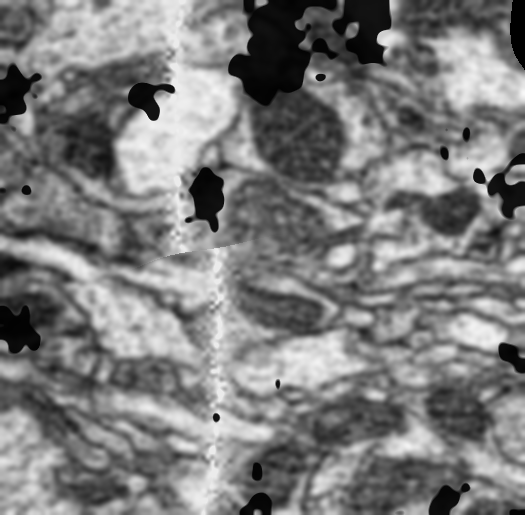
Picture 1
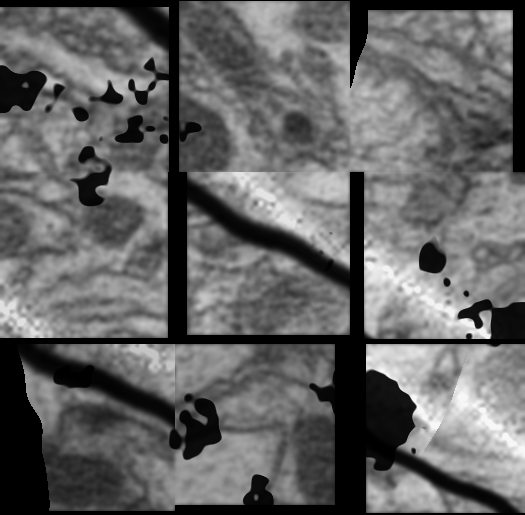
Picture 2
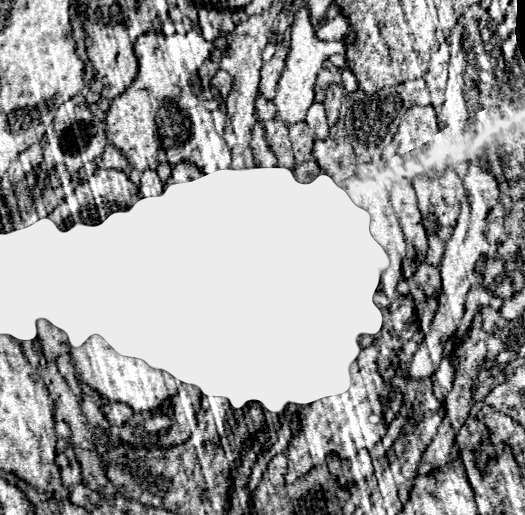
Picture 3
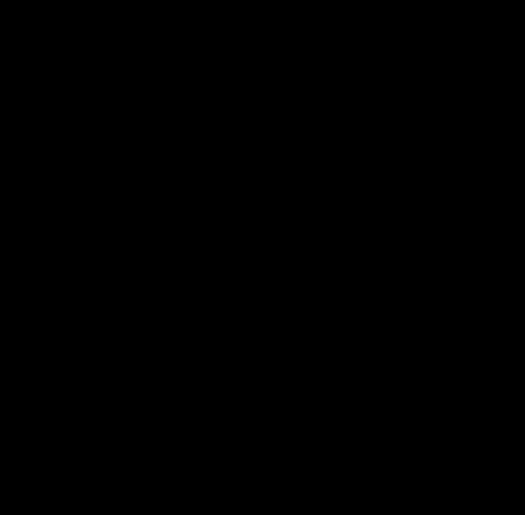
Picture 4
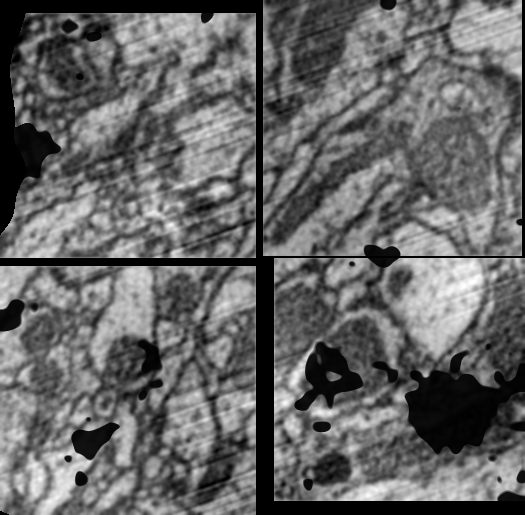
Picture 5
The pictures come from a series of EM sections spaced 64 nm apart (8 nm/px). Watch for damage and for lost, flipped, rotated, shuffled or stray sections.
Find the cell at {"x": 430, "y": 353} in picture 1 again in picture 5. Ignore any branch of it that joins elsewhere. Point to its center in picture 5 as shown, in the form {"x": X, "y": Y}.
{"x": 81, "y": 411}

